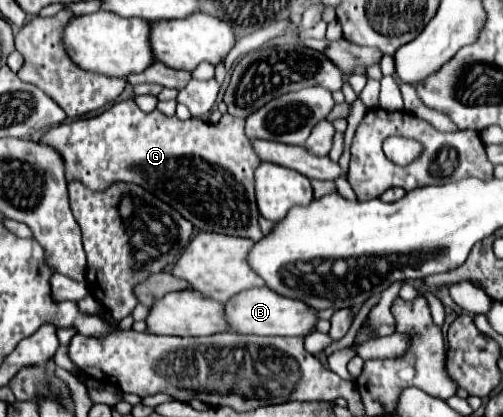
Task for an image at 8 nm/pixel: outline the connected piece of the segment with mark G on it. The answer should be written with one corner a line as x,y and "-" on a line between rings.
134,99
114,103
100,115
74,119
70,123
56,125
40,139
52,145
64,159
66,179
82,181
90,189
106,189
114,181
132,181
146,191
160,197
164,203
172,205
182,217
186,217
194,227
202,231
248,237
260,241
264,235
258,225
258,205
254,195
254,171
262,163
252,149
252,141
244,133
244,119
226,113
218,123
204,123
202,119
180,121
176,117
166,117
158,109
152,113
140,111

